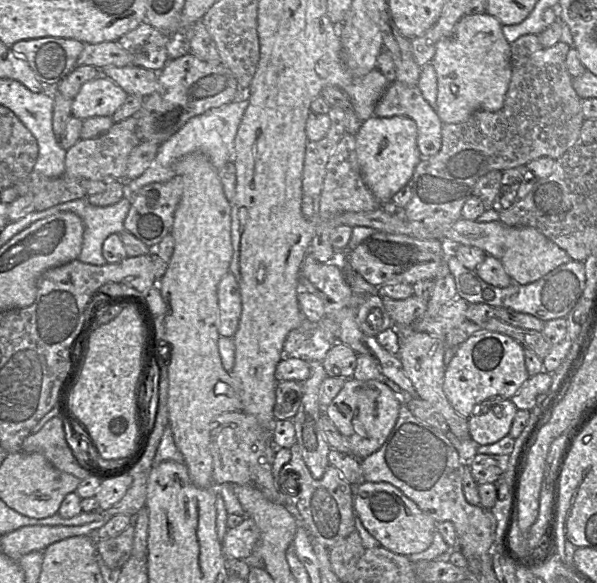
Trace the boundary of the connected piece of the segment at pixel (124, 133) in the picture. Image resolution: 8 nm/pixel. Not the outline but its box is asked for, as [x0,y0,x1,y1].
[63,116,139,180]

